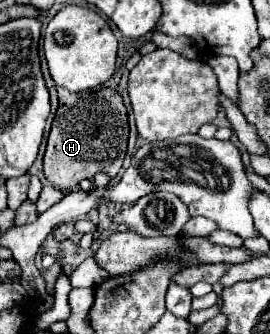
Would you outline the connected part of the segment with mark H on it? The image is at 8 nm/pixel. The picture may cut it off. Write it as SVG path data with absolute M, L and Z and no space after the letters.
M57 88L59 110L55 114L53 128L49 132L49 142L45 150L45 178L57 190L77 190L77 184L87 178L93 180L97 172L105 172L115 178L123 166L127 152L127 110L123 98L113 88L99 88L89 92L69 92Z

